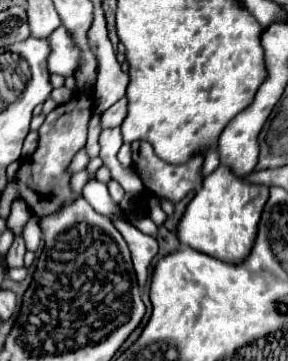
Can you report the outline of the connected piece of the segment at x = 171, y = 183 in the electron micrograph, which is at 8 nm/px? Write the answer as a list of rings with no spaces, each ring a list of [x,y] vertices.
[[[148,142],[132,144],[132,160],[140,170],[140,178],[154,196],[168,198],[170,202],[182,200],[196,182],[200,182],[200,166],[204,158],[194,158],[184,166],[172,166],[160,160]]]

